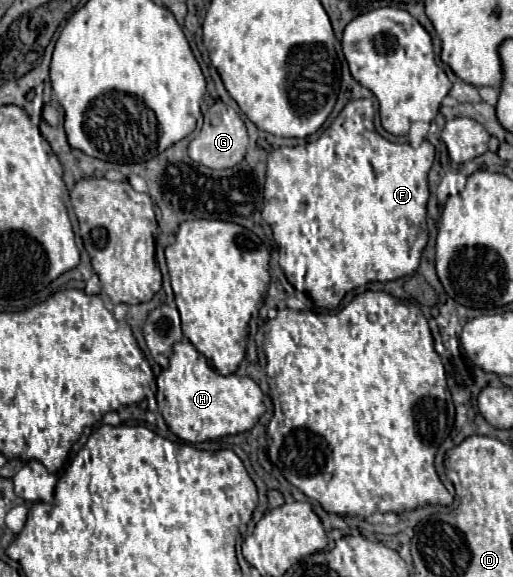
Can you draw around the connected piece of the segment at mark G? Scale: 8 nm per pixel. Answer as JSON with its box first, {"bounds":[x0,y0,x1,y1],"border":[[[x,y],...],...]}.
{"bounds":[189,100,249,168],"border":[[[219,100],[207,110],[199,136],[189,142],[189,158],[203,162],[203,166],[227,168],[227,166],[239,164],[245,158],[247,144],[249,144],[249,138],[247,138],[245,122],[239,118],[239,114],[231,106],[227,106]]]}

